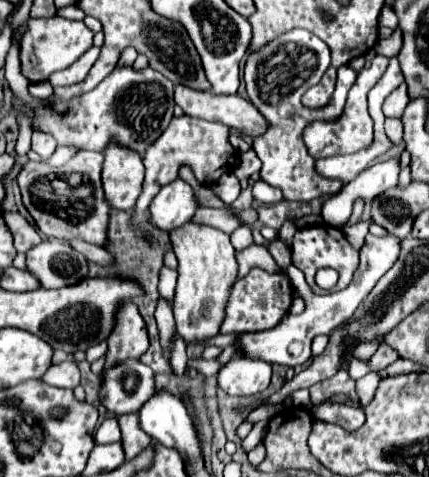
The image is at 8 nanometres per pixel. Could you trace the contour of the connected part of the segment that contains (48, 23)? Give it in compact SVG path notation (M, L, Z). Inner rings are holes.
M58 16L30 20L28 30L20 42L22 74L30 82L48 80L52 72L58 72L58 70L72 66L86 50L90 50L92 48L92 36L94 36L94 32L84 22L66 20L66 18L58 18Z

